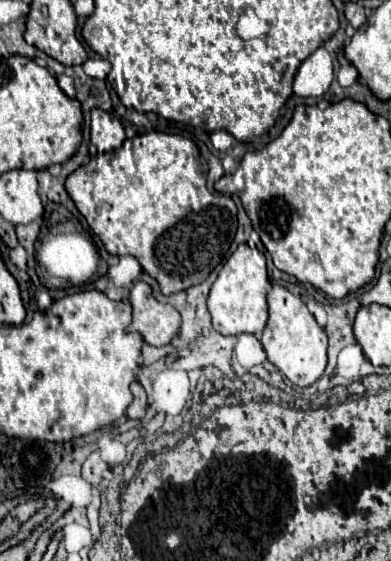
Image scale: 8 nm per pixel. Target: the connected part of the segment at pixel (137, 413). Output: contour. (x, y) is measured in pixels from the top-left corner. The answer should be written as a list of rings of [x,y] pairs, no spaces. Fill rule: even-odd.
[[[133,381],[131,383],[131,393],[133,393],[135,399],[129,405],[129,409],[127,409],[127,417],[131,417],[131,419],[143,419],[145,411],[147,411],[147,395],[145,395],[141,383]]]

